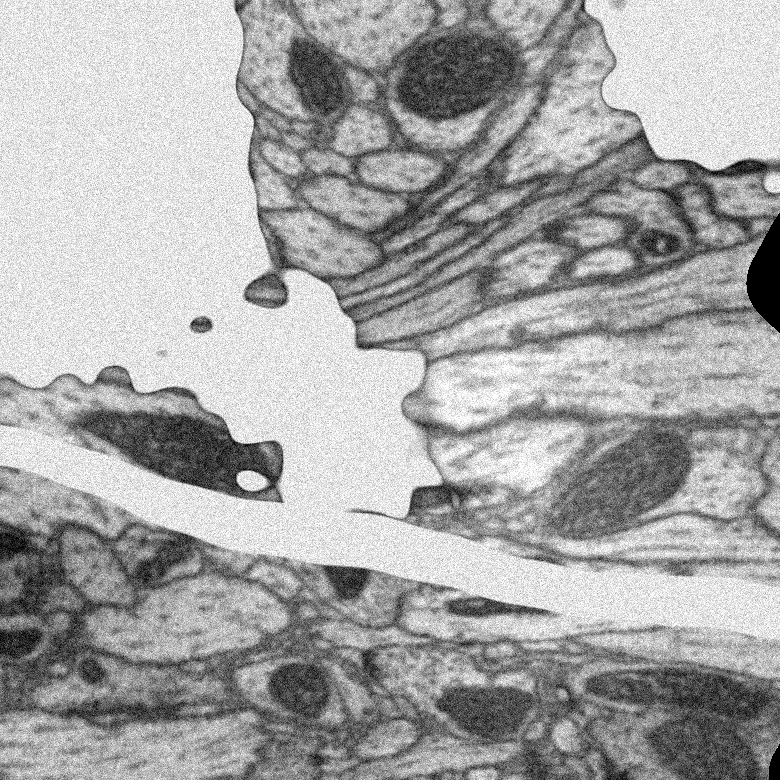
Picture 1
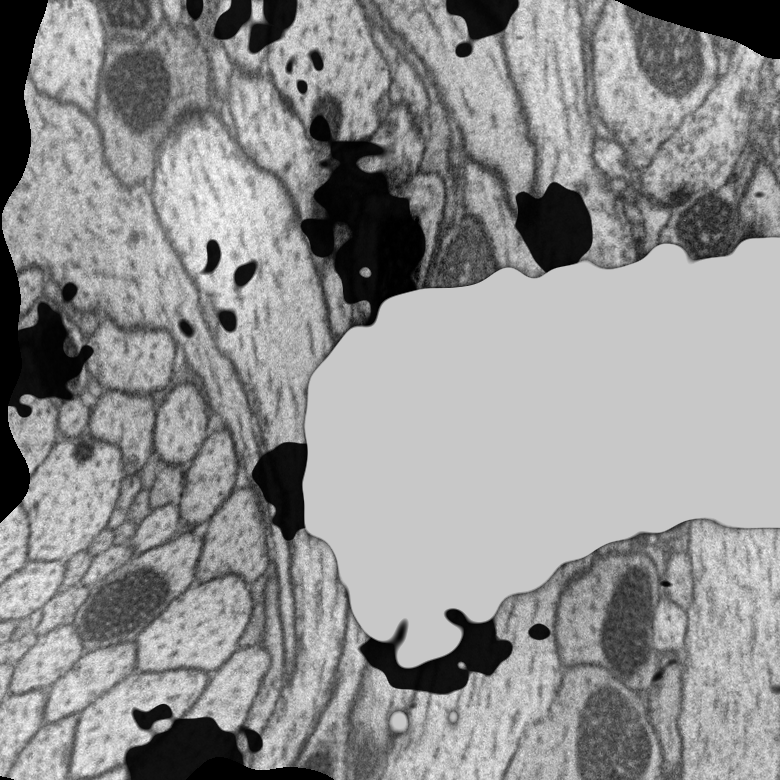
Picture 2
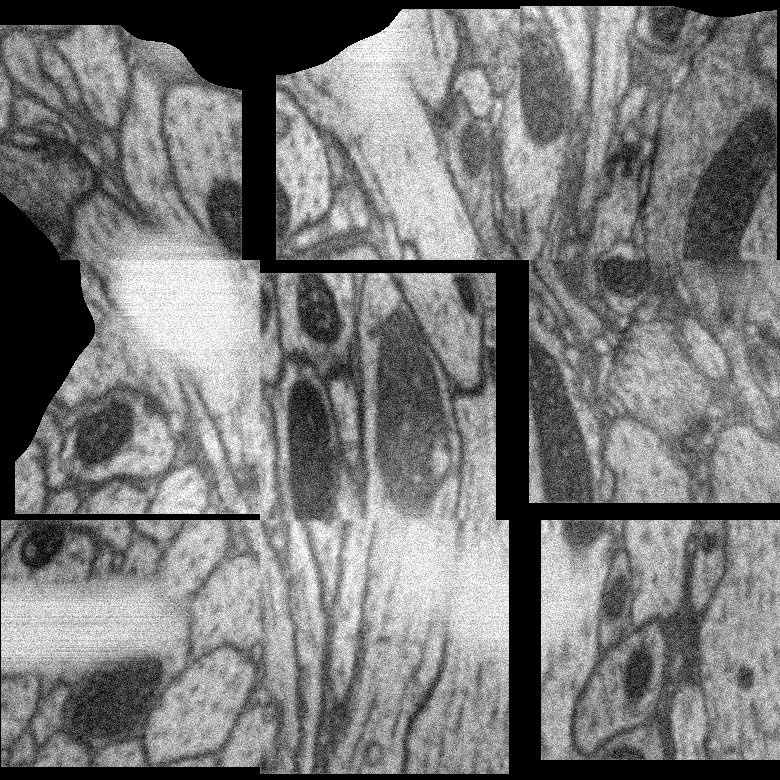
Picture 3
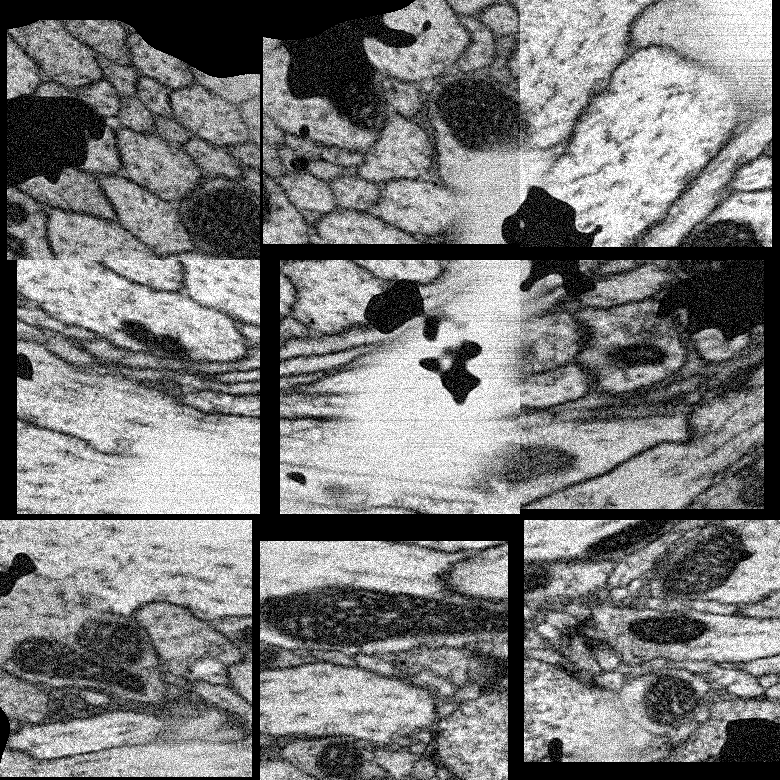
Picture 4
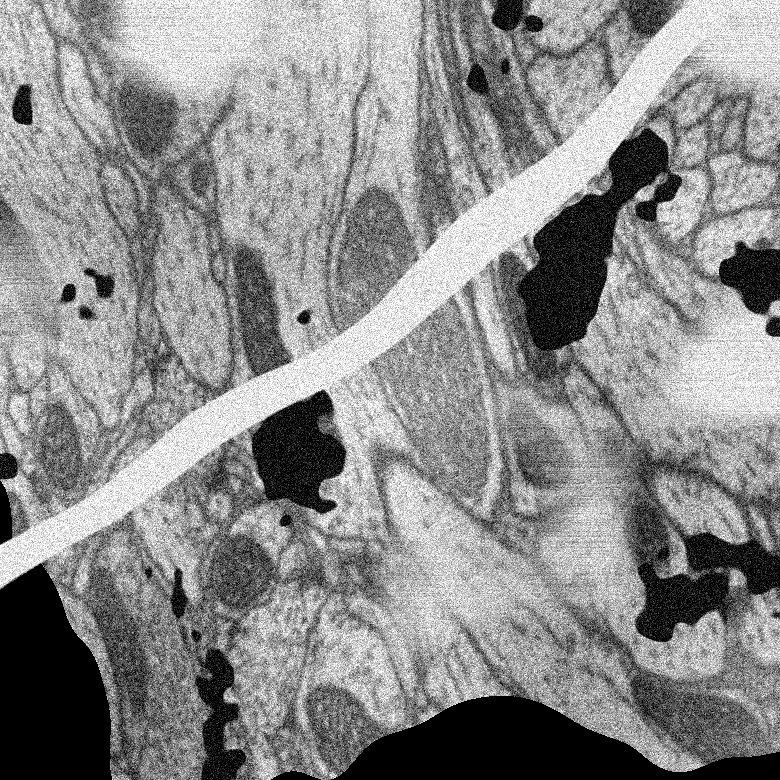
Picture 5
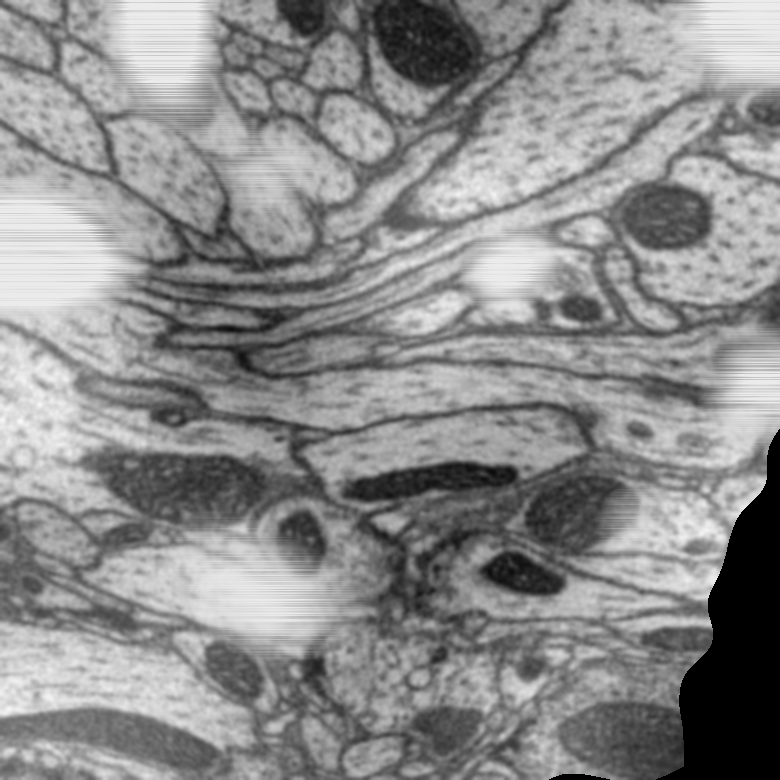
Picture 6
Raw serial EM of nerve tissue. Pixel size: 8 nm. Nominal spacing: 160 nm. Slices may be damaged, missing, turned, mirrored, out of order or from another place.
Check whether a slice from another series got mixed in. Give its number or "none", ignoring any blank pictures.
none

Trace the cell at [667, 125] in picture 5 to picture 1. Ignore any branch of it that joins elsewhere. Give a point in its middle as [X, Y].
[353, 204]

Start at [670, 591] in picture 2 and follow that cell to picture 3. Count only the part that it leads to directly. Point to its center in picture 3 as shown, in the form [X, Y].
[709, 566]

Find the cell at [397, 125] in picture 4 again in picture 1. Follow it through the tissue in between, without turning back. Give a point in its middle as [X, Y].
[361, 130]

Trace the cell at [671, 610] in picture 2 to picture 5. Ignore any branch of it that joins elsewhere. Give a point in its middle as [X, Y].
[90, 112]

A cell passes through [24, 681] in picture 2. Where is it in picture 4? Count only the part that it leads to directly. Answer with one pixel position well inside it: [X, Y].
[165, 169]

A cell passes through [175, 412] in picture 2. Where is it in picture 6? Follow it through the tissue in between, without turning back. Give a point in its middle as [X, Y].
[355, 128]

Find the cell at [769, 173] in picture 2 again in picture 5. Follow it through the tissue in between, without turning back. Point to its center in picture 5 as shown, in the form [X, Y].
[174, 529]

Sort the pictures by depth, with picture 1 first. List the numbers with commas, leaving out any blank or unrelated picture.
1, 6, 4, 3, 5, 2

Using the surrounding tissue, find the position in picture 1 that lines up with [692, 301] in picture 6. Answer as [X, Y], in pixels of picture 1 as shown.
[740, 217]

